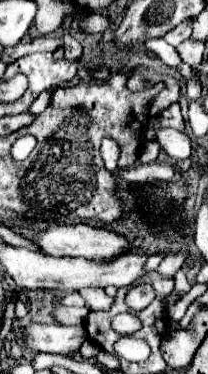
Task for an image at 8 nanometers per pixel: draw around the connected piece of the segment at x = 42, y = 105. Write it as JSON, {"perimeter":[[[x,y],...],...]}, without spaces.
{"perimeter":[[[51,87],[50,89],[47,89],[46,91],[42,92],[38,96],[38,98],[31,104],[27,112],[37,116],[42,111],[44,111],[50,103],[50,97],[52,96],[54,90],[55,87]]]}

